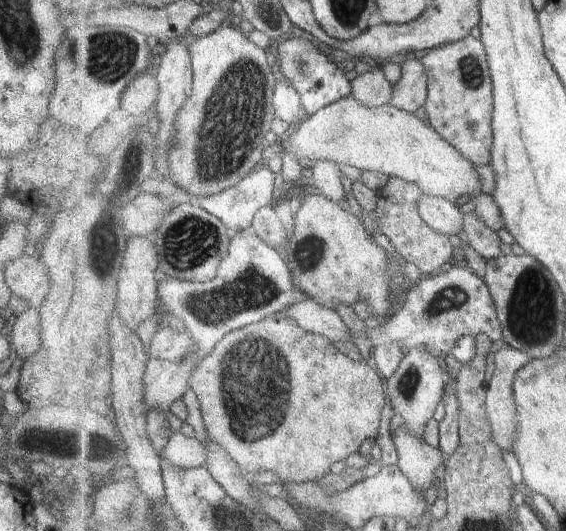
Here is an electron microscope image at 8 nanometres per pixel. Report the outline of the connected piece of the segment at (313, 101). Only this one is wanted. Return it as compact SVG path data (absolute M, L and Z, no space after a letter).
M292 39L284 45L276 45L273 51L280 49L280 57L282 57L282 69L300 97L305 109L305 116L312 116L319 113L320 109L328 107L340 99L352 96L351 81L348 81L344 73L336 67L336 62L324 51L324 47L312 39Z

